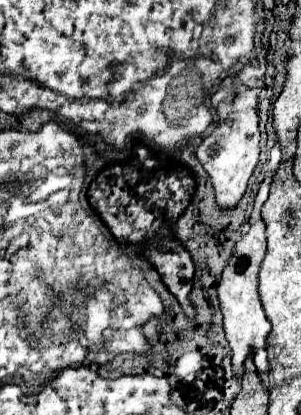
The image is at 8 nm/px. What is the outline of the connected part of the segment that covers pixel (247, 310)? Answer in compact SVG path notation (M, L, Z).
M265 179L261 183L259 193L257 193L255 203L253 203L251 219L249 219L251 229L235 245L233 259L229 259L227 267L223 269L221 281L219 281L219 303L221 303L221 313L223 313L223 327L225 327L225 335L227 335L227 341L231 345L231 351L233 351L233 371L237 377L243 375L245 359L249 355L253 355L253 361L255 361L259 375L265 375L269 371L265 337L271 331L271 325L269 325L269 319L265 317L265 311L263 311L263 305L259 299L259 291L257 291L257 273L259 273L261 261L265 257L265 225L261 219L261 207L267 201L269 185L271 185L271 179Z

